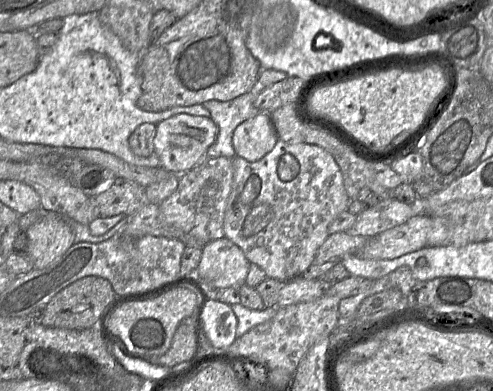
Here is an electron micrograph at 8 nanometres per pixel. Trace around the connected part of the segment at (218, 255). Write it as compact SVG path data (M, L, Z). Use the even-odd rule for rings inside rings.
M225 236L205 244L194 277L210 288L239 288L246 283L250 263Z

